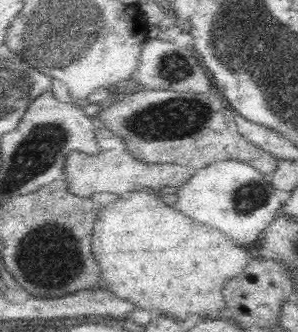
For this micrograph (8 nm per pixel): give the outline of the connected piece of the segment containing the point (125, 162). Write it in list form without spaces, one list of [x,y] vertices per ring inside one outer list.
[[[95,118],[94,126],[96,127],[95,138],[101,146],[101,151],[97,155],[89,155],[81,151],[71,151],[65,159],[65,176],[64,179],[69,184],[69,191],[79,197],[92,198],[94,193],[122,194],[128,192],[154,191],[151,187],[181,187],[185,185],[193,175],[195,169],[177,164],[164,163],[147,163],[139,160],[139,158],[131,157],[127,150],[127,142],[123,138],[117,136],[107,129],[99,119]]]

